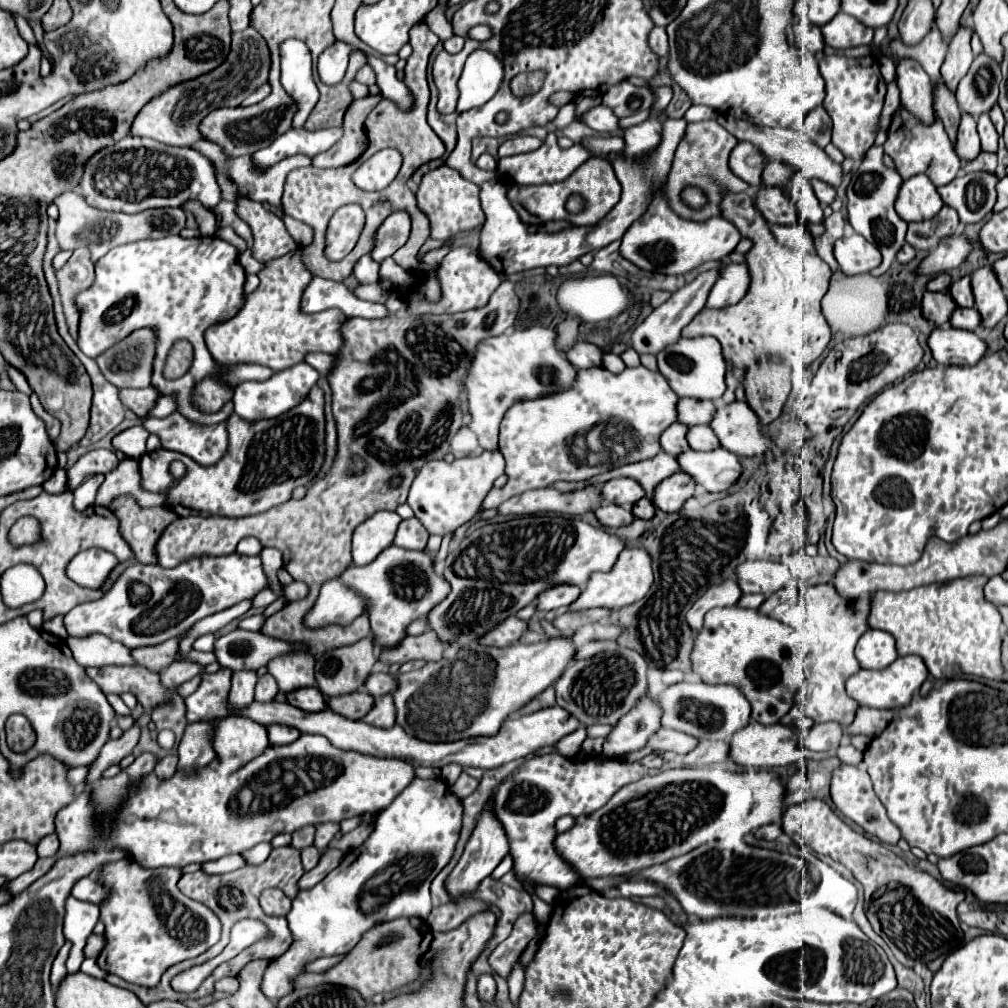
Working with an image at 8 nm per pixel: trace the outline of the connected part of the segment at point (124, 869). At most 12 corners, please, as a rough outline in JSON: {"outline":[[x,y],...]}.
{"outline":[[124,858],[92,876],[104,972],[152,988],[220,940],[180,868]]}

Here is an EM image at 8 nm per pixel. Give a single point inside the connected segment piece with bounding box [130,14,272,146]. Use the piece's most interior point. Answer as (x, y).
(173, 118)

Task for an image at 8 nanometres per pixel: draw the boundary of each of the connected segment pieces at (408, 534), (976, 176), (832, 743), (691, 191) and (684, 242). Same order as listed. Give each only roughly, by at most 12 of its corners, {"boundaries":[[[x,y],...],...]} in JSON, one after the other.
{"boundaries":[[[418,518],[402,520],[394,544],[406,550],[424,550],[426,528]],[[974,172],[938,188],[962,224],[992,212],[1000,178]],[[834,722],[814,724],[800,734],[802,748],[830,752],[838,748],[844,728]],[[686,188],[682,198],[688,206],[706,206],[706,194],[698,188]],[[658,194],[622,236],[646,272],[686,274],[742,236],[722,216],[678,218]]]}

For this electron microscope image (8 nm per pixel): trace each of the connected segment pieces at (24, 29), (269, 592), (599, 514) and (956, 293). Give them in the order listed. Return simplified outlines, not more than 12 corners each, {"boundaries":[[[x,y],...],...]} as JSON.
{"boundaries":[[[14,16],[20,28],[20,36],[28,42],[38,46],[34,32],[22,16]],[[272,588],[260,590],[252,598],[252,608],[266,608],[278,598]],[[602,504],[594,514],[608,528],[622,528],[634,520],[632,512]],[[970,276],[950,286],[954,302],[962,308],[974,306]]]}

